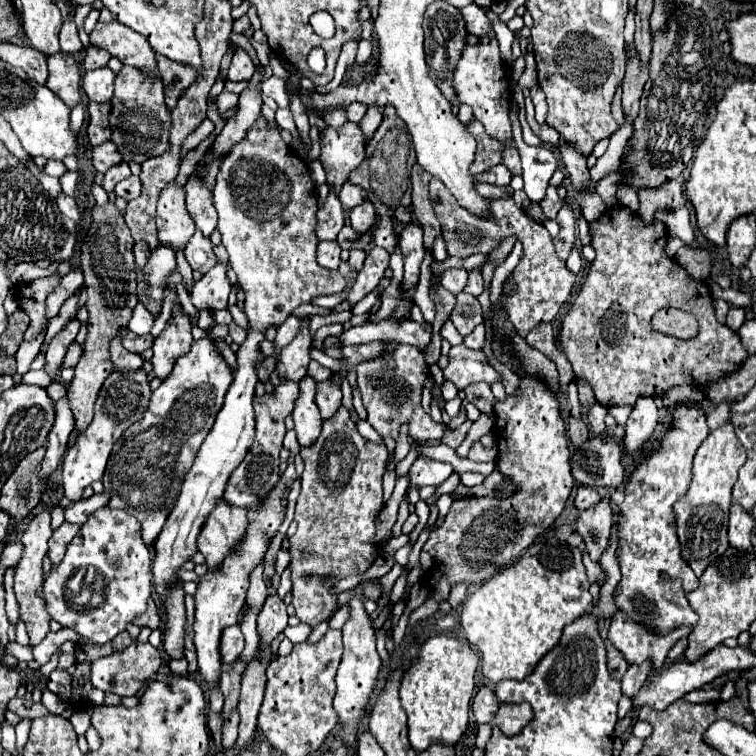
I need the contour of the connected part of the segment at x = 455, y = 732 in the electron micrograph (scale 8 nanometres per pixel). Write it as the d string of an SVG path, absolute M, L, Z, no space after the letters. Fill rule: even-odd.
M430 637L418 659L402 677L400 703L408 715L408 737L412 747L420 753L430 747L430 743L456 745L468 727L470 701L476 687L478 655L468 643L452 637Z

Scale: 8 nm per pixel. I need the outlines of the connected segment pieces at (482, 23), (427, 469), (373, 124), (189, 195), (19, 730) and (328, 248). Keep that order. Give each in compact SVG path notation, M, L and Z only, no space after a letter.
M466 5L460 9L462 13L462 19L466 23L466 31L480 37L480 35L488 35L488 37L494 37L494 29L492 29L492 23L490 19L486 17L486 13L478 7L478 5Z
M418 457L412 467L410 467L410 485L411 487L424 487L424 485L440 485L444 483L450 475L454 473L450 463L440 463L440 461L432 461L428 457Z
M370 105L368 107L368 113L364 115L364 119L358 123L360 129L362 129L364 141L370 141L372 139L372 135L376 133L380 121L382 121L382 107L380 105Z
M192 175L184 185L184 189L186 189L186 207L196 221L196 227L206 237L210 237L212 231L216 229L216 211L214 205L210 203L210 179L206 179L206 183L198 183L198 179L194 179Z
M22 719L18 725L16 725L16 737L18 737L18 741L16 741L16 745L18 745L18 751L22 753L22 747L24 747L24 743L26 743L26 739L28 739L28 729L30 729L30 721L26 719Z
M320 241L316 251L316 261L324 269L338 269L340 265L340 247L336 241Z

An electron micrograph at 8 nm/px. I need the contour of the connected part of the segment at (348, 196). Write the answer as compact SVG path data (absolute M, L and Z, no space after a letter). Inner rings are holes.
M344 183L338 197L340 197L340 203L344 205L344 209L352 209L352 207L368 201L366 191L360 185L352 185L352 183Z

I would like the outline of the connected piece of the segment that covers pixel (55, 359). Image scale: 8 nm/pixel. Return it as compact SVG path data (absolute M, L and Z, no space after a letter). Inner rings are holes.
M72 319L48 345L46 349L46 373L54 379L56 375L60 375L60 369L62 369L62 359L66 355L66 349L68 345L74 341L76 333L80 329L80 323L76 319Z

